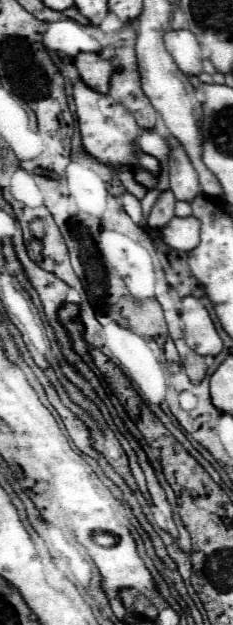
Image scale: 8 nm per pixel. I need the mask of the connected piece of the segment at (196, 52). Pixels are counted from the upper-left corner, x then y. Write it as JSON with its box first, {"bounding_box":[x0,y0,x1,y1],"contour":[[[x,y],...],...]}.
{"bounding_box":[165,31,201,75],"contour":[[[167,31],[165,33],[165,47],[171,53],[173,61],[185,75],[199,75],[201,69],[201,47],[191,31]]]}

